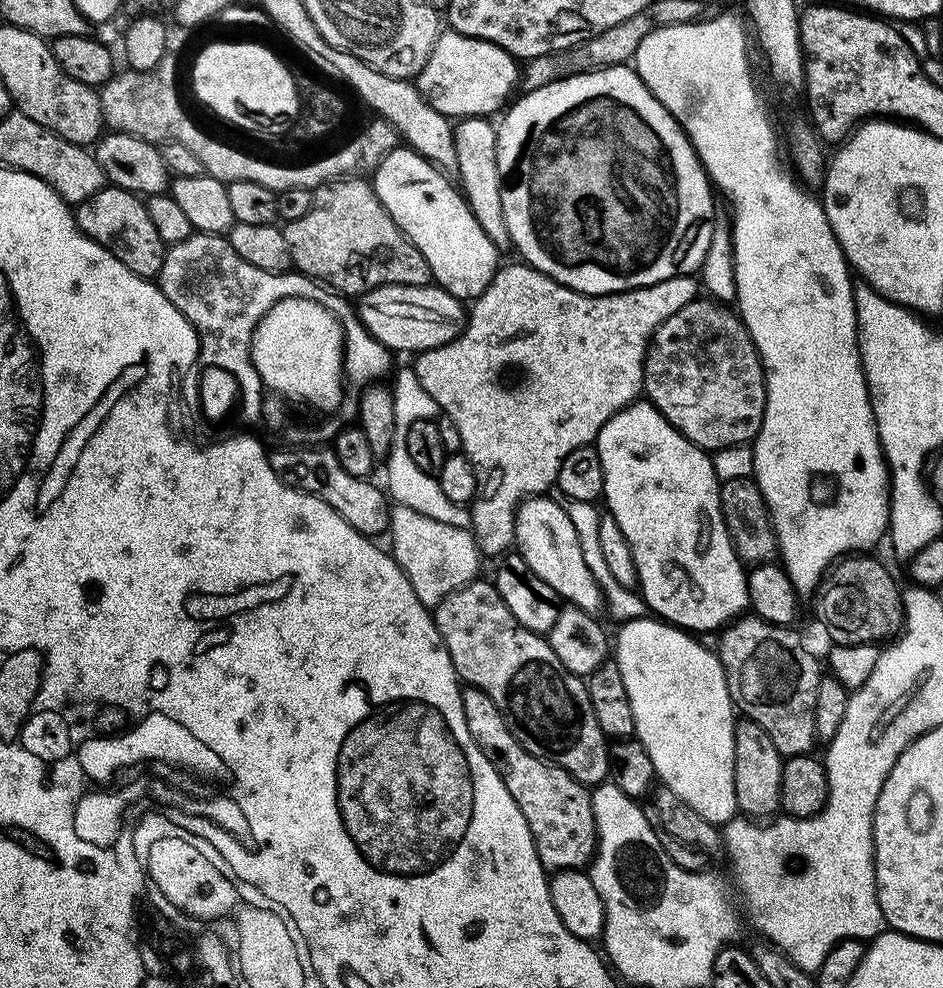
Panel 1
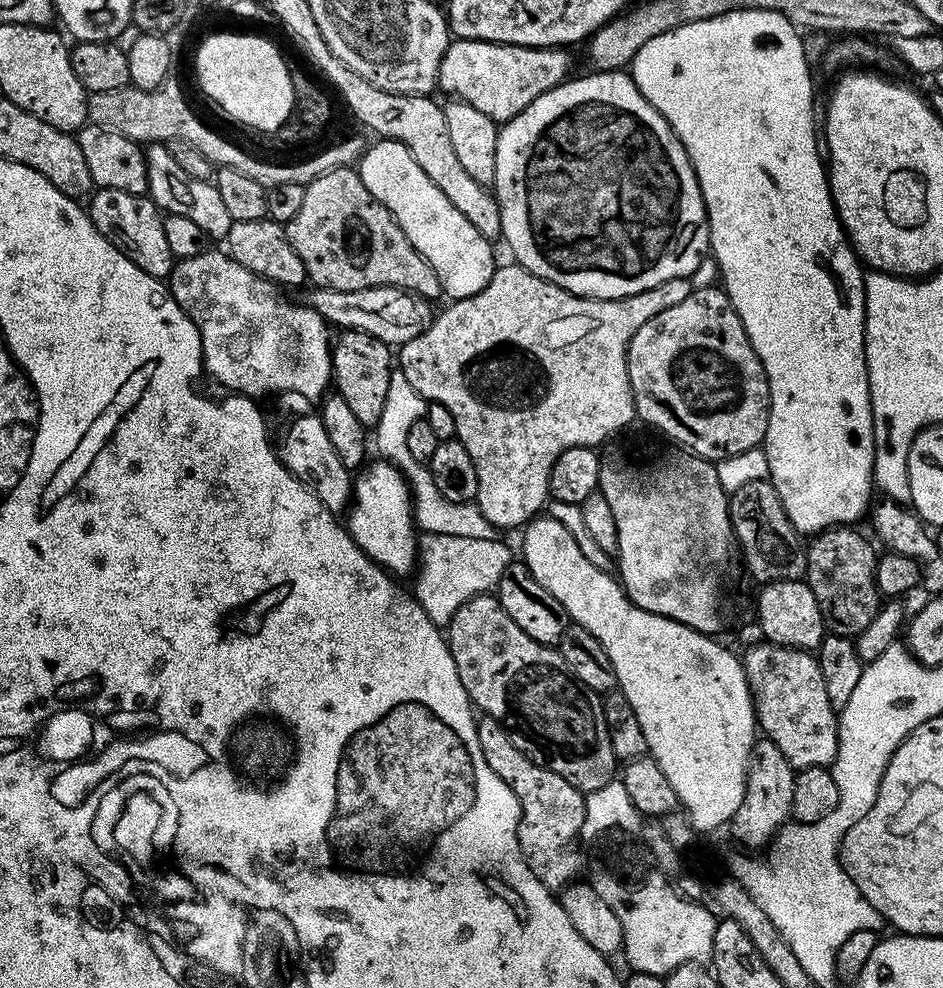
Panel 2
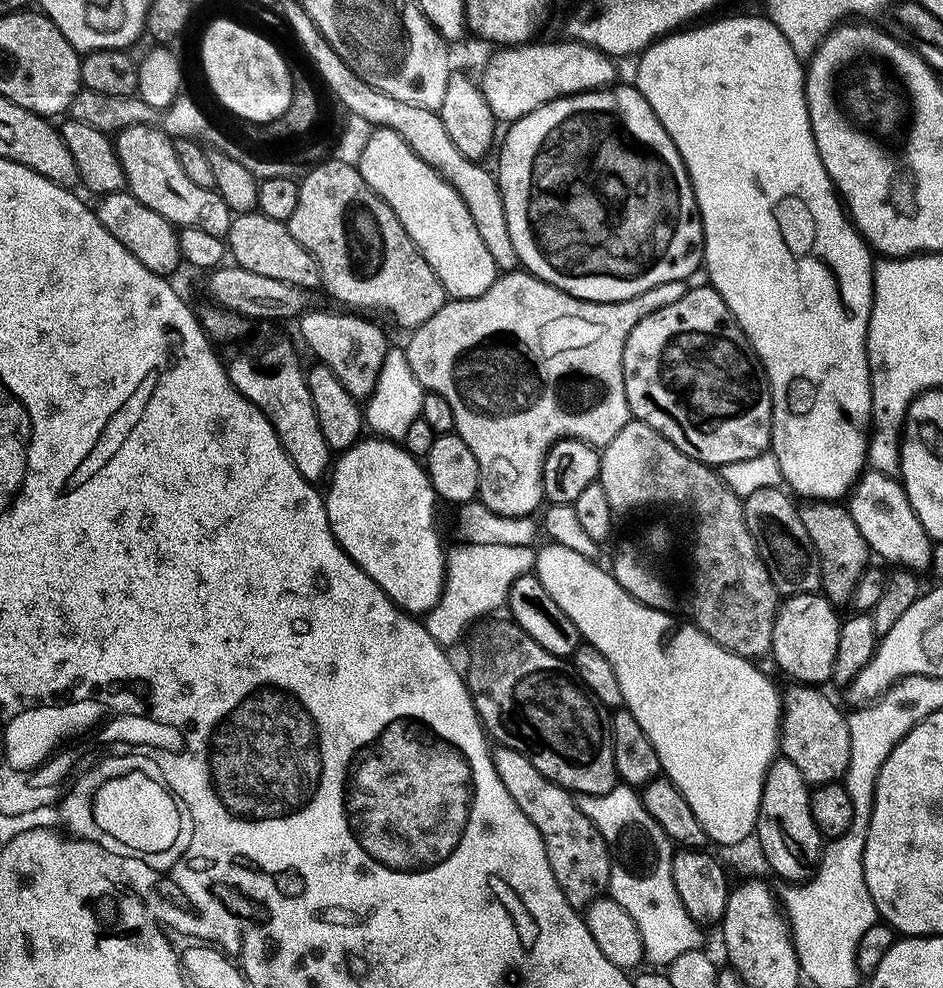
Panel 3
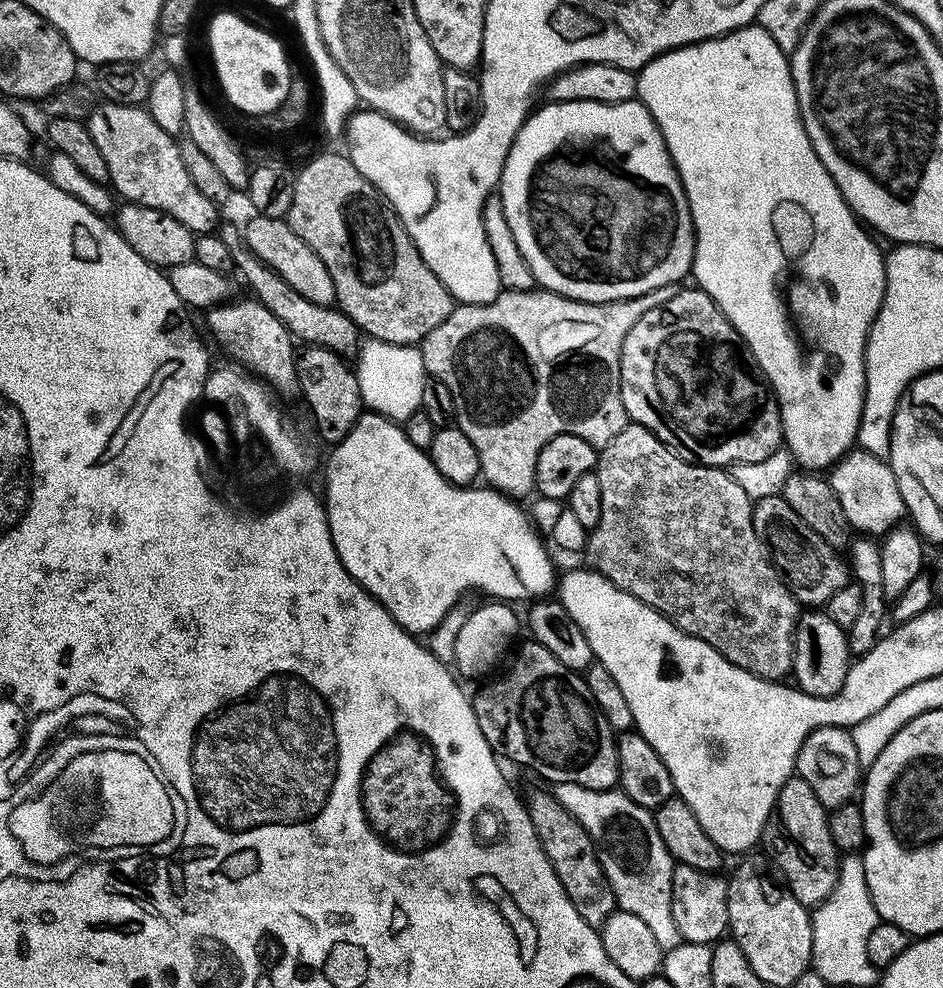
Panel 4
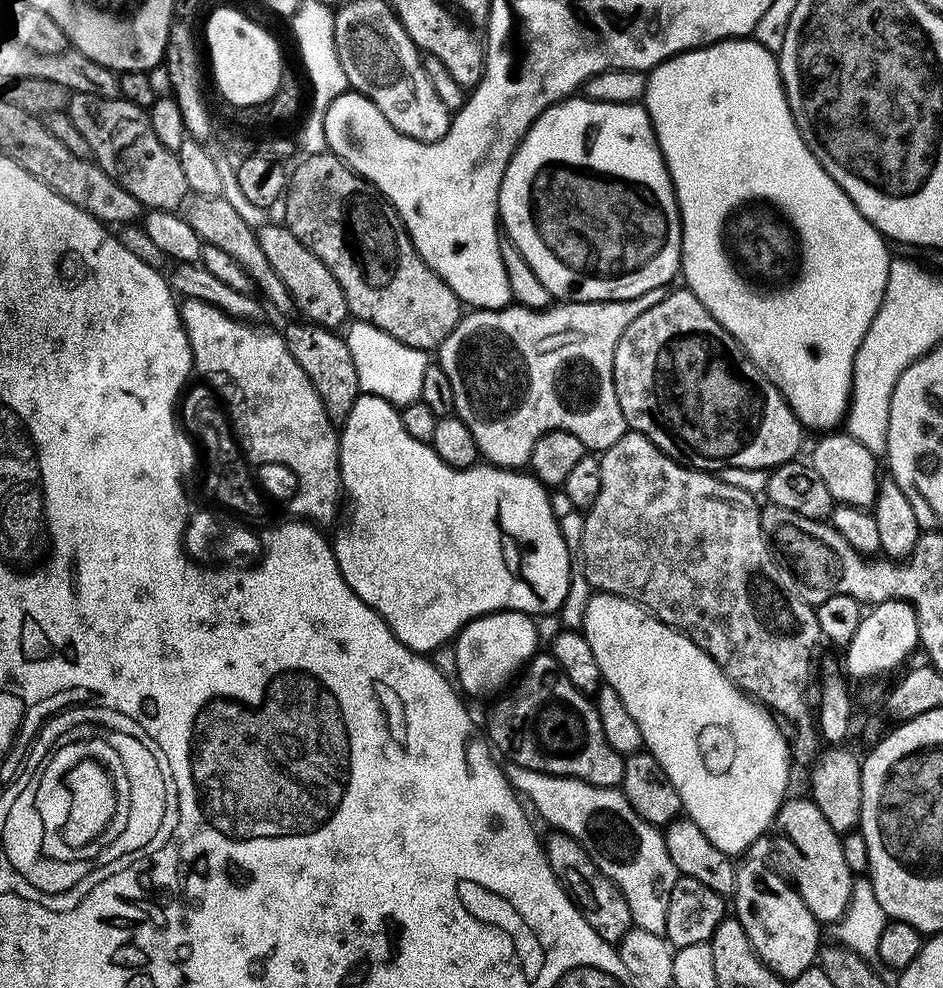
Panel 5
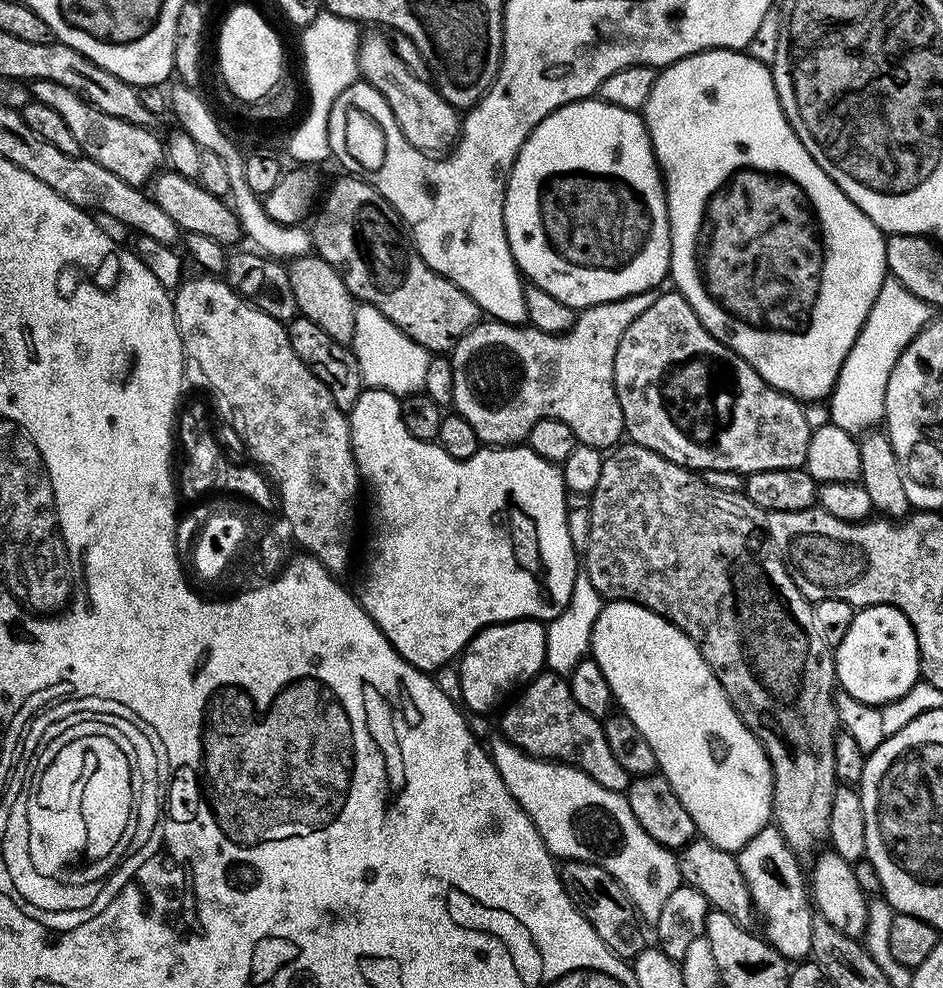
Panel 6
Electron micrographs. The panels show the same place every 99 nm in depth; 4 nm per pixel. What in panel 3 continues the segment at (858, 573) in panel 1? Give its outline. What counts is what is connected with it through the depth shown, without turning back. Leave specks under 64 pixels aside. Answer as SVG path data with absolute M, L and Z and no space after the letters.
M809 500L799 505L802 526L806 526L806 534L812 543L812 549L820 560L820 588L823 595L827 596L837 606L847 605L852 599L854 586L858 586L858 578L862 578L865 568L870 564L870 553L866 538L858 531L854 518L848 513L843 503L834 500Z

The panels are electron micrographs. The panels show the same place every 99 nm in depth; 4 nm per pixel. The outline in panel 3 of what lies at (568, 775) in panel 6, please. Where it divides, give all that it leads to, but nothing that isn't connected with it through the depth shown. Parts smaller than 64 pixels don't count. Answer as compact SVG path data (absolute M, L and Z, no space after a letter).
M627 786L611 788L601 796L580 796L578 803L582 814L594 822L594 826L602 834L602 838L608 843L608 851L612 854L610 866L610 882L608 892L616 900L622 910L630 914L635 926L641 932L642 946L644 947L645 961L652 966L667 966L678 958L678 954L686 954L690 950L700 948L701 929L686 914L686 906L678 898L678 890L674 890L674 878L672 877L672 853L674 845L668 835L660 829L658 822L646 814L642 806L637 789Z

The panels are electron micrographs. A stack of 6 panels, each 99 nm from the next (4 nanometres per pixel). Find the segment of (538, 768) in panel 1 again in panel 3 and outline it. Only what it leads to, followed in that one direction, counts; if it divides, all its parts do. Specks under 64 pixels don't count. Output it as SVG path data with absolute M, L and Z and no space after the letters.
M513 748L491 749L494 770L498 778L502 778L502 786L514 798L518 810L534 822L542 842L546 846L546 858L550 862L550 870L554 870L554 878L566 894L566 898L572 903L573 908L584 910L596 899L603 897L608 892L610 882L610 866L612 854L608 851L608 843L602 838L600 831L582 814L577 797L560 784L555 784L550 778L546 778L518 750Z

